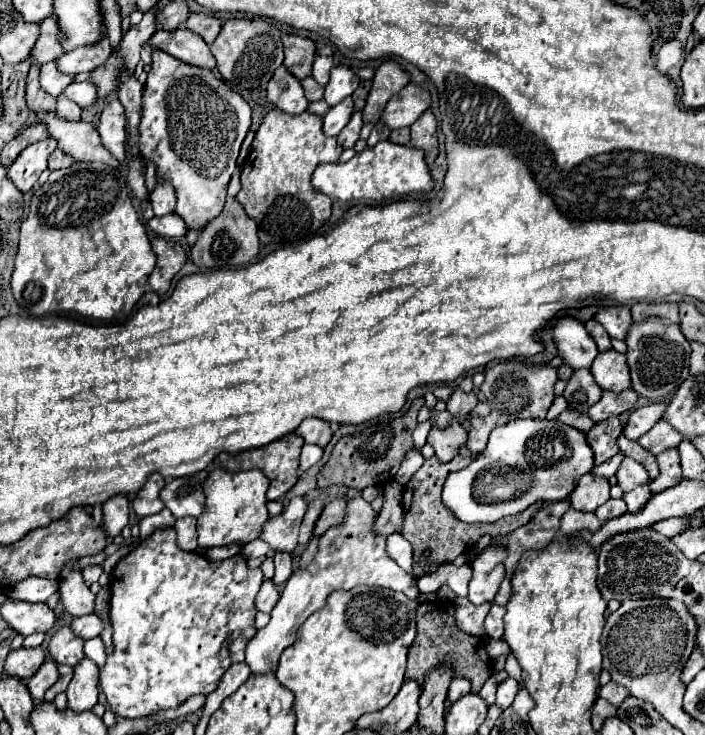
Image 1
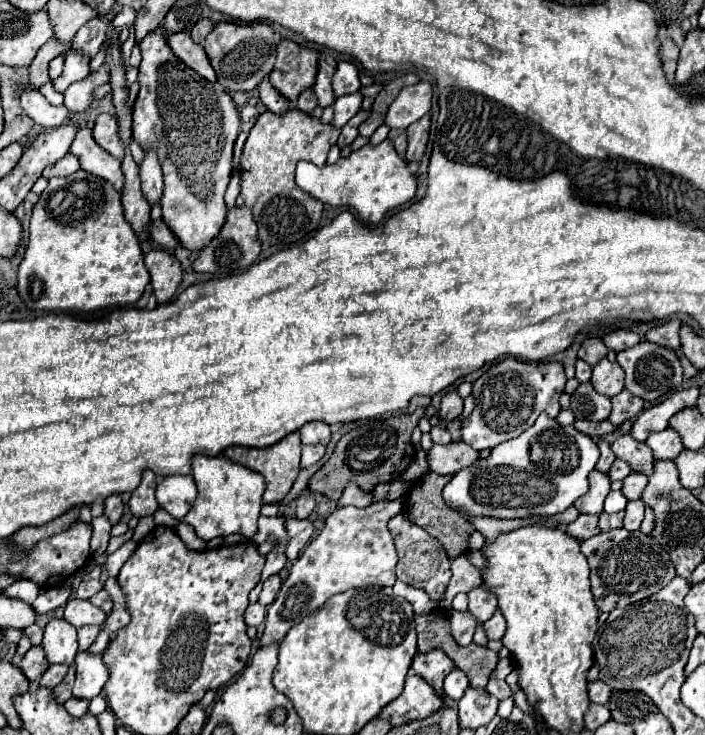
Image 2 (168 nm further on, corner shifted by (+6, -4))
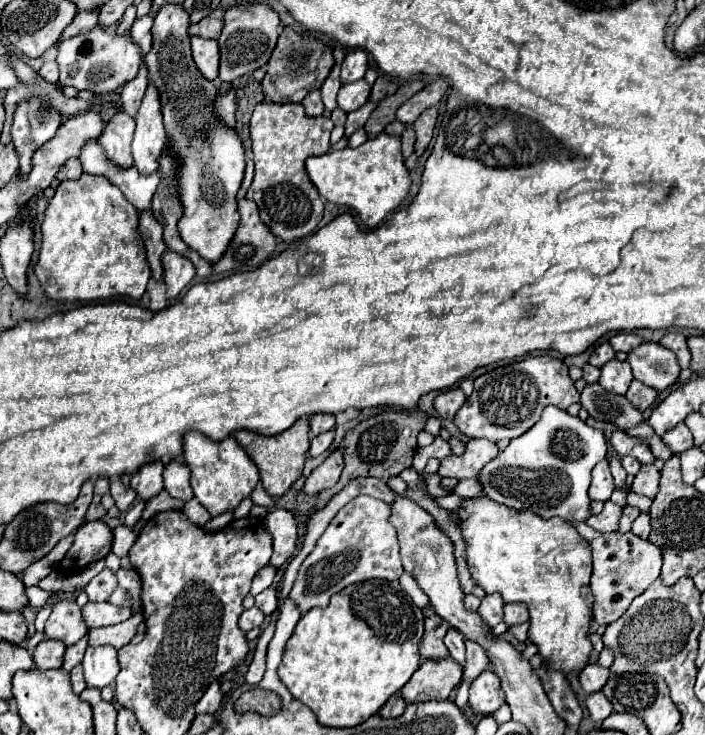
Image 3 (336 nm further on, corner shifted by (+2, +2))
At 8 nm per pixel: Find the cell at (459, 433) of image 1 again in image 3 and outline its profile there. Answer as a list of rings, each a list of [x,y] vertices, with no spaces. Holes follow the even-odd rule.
[[[470,440],[462,456],[446,456],[440,460],[440,476],[476,478],[478,472],[498,454],[498,448],[490,440]]]

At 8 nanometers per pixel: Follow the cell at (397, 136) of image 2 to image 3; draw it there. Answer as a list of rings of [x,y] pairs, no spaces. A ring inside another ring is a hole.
[[[406,124],[400,138],[402,138],[402,154],[404,154],[404,158],[408,158],[414,152],[414,130],[410,124]]]

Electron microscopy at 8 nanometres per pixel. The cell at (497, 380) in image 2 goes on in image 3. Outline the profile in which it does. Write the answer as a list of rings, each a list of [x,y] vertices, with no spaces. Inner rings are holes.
[[[548,354],[546,356],[528,356],[520,362],[508,364],[508,366],[498,366],[482,376],[478,376],[474,380],[474,392],[464,402],[464,406],[458,410],[454,422],[456,422],[458,430],[470,438],[486,438],[490,442],[498,442],[504,438],[512,440],[512,438],[522,436],[526,430],[530,430],[538,422],[542,410],[548,404],[554,404],[556,408],[566,410],[570,404],[578,402],[578,398],[580,398],[580,392],[574,388],[574,382],[568,376],[568,366],[560,358],[554,358]]]

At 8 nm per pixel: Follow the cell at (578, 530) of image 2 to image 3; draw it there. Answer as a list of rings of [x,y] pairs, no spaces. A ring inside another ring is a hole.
[[[608,500],[608,502],[604,502],[604,510],[598,516],[590,516],[590,520],[586,520],[586,524],[598,532],[614,532],[614,530],[618,530],[620,514],[622,514],[622,506]]]

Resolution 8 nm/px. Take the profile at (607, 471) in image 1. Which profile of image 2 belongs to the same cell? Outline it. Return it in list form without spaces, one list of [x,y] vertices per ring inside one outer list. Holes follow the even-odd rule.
[[[616,460],[614,462],[614,470],[610,470],[608,476],[610,476],[610,480],[624,480],[630,472],[632,472],[632,468],[626,466],[624,460]]]

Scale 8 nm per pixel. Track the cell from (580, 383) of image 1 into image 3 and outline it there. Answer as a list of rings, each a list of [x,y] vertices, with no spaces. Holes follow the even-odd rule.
[[[598,382],[586,384],[586,388],[580,394],[580,404],[588,410],[592,418],[618,424],[622,430],[642,422],[642,414],[624,396],[604,390]]]

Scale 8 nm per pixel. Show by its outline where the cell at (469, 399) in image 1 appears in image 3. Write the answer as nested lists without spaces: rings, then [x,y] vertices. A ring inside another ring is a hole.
[[[450,388],[438,394],[438,398],[434,400],[434,408],[440,414],[440,418],[454,418],[454,414],[460,410],[464,400],[466,396],[460,388]]]

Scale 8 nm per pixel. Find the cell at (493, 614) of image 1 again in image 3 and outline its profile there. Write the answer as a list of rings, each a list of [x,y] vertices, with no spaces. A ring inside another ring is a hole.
[[[506,604],[504,606],[504,624],[516,626],[528,620],[528,608],[526,604]]]

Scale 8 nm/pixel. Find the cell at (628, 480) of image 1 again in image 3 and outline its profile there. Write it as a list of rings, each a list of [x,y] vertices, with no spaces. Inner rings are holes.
[[[654,464],[640,466],[638,474],[634,476],[632,490],[636,494],[642,494],[646,498],[654,498],[658,494],[658,482],[660,482],[660,470]]]

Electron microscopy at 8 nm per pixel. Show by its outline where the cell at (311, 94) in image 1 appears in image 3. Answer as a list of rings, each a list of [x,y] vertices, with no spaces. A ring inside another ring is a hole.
[[[320,90],[310,92],[310,94],[302,100],[302,106],[306,108],[306,114],[308,114],[308,116],[320,116],[320,114],[324,112],[324,104],[322,104],[322,98],[320,98]]]

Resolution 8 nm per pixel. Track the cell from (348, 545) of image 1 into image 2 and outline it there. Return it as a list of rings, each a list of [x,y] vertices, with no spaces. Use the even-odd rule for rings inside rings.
[[[402,498],[392,502],[374,502],[366,508],[336,508],[326,518],[320,534],[310,540],[302,554],[296,558],[294,566],[290,568],[290,576],[282,584],[276,600],[268,606],[264,632],[258,638],[258,644],[266,646],[270,642],[280,642],[290,628],[300,624],[310,612],[318,610],[334,594],[368,584],[394,586],[398,554],[388,530],[388,520],[400,514],[402,508]]]

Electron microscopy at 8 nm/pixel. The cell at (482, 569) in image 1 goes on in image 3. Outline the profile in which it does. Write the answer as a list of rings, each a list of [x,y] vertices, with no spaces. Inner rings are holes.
[[[486,594],[482,598],[482,604],[478,608],[478,614],[482,616],[482,620],[486,620],[488,626],[496,626],[498,622],[502,622],[502,596],[498,594]]]

